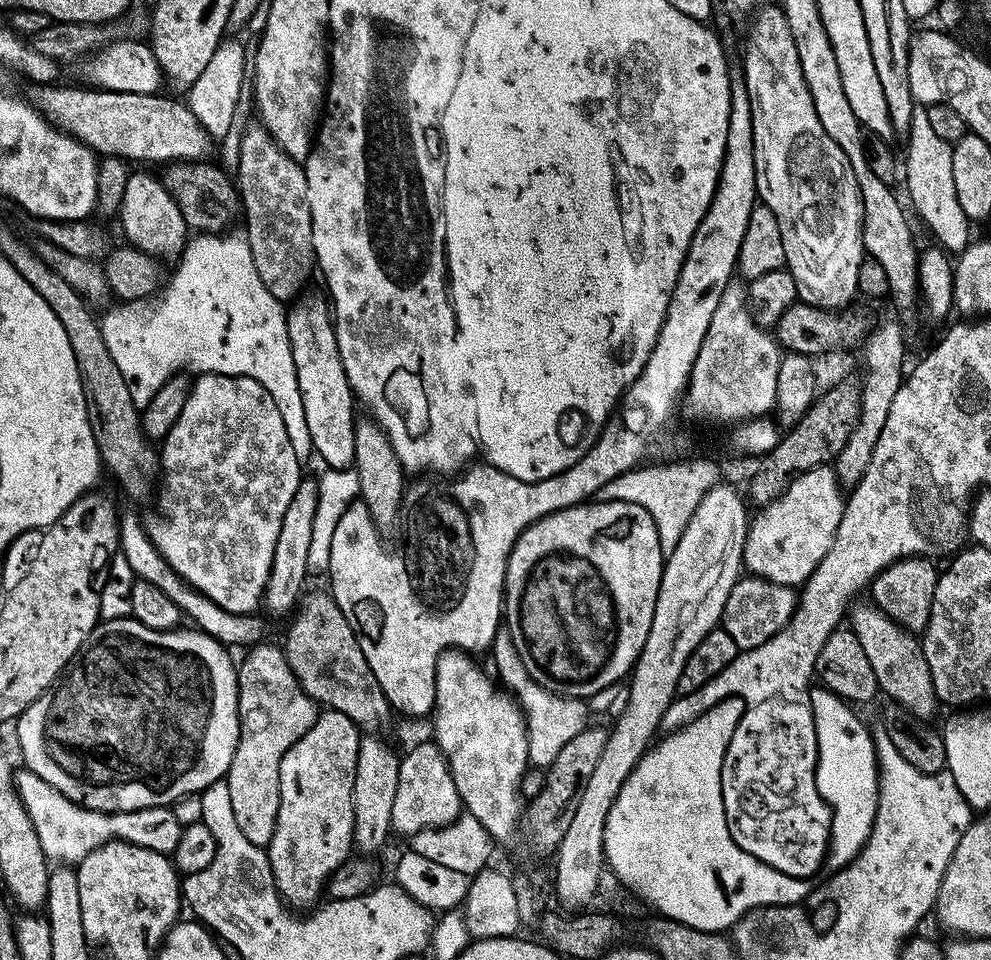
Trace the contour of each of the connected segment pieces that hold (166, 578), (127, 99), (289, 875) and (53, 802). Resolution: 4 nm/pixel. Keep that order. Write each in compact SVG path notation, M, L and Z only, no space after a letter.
M121 509L118 514L119 518L119 551L127 560L133 575L137 579L146 580L154 584L162 594L168 596L176 606L180 608L181 613L193 625L208 636L214 637L216 641L228 648L234 646L249 647L253 644L261 643L265 639L266 624L258 620L258 616L253 613L237 613L222 610L212 599L206 598L205 595L194 591L189 584L177 574L169 563L161 557L160 551L153 546L152 540L148 536L143 519L132 510Z
M95 86L84 88L44 88L40 92L40 113L56 127L69 132L101 157L120 156L127 162L149 160L167 165L185 160L203 161L210 137L194 118L183 99L171 100L165 94L105 92Z
M324 710L282 758L278 818L266 851L280 898L289 905L315 905L334 870L353 855L352 791L361 739L361 729L346 714Z
M27 770L15 773L14 783L24 809L28 811L30 822L38 834L38 842L42 842L42 850L49 861L60 866L75 866L86 854L98 850L111 840L130 842L134 846L146 846L146 850L175 853L182 825L174 818L171 807L143 808L142 810L126 810L125 812L99 812L83 808L81 804L70 802L54 786L42 782L38 774Z

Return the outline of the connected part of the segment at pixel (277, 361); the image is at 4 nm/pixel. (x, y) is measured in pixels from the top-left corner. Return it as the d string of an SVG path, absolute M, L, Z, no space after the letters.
M232 234L193 235L178 257L176 273L169 280L167 277L160 301L145 314L144 324L140 324L139 307L117 303L117 308L99 317L102 342L106 342L118 374L126 378L134 406L141 410L162 390L162 382L185 370L254 378L254 382L266 386L266 394L274 398L282 413L294 454L301 462L308 462L314 451L287 337L285 305L262 286L247 235L228 235Z

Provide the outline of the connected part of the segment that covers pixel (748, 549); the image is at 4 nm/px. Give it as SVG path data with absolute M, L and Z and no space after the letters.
M825 466L815 468L798 479L781 494L777 500L763 505L760 512L751 517L744 543L744 568L753 576L762 576L775 584L789 586L803 585L814 574L814 570L826 558L830 546L834 542L834 534L838 530L838 522L842 522L842 514L846 503L845 497L840 497L842 485L836 478L835 471Z

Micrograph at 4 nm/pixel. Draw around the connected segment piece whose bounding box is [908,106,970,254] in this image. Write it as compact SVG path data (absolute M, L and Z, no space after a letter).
M917 107L912 116L912 153L908 156L908 168L920 176L929 176L932 180L912 180L908 184L908 192L912 195L912 204L916 212L932 227L937 236L939 247L952 254L959 254L968 247L970 222L966 214L962 214L962 206L958 206L958 194L954 194L954 166L952 165L952 145L942 142L938 134L926 119L927 107Z

